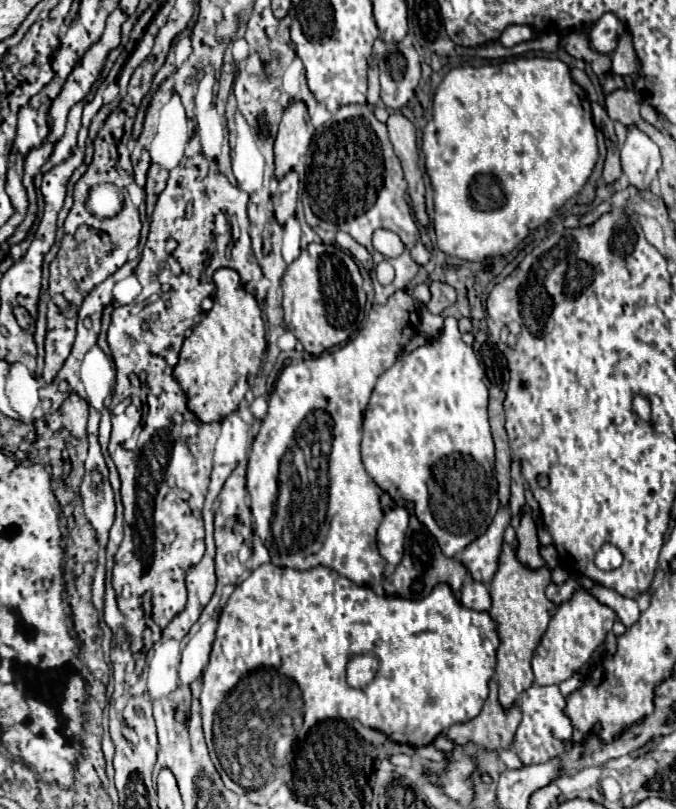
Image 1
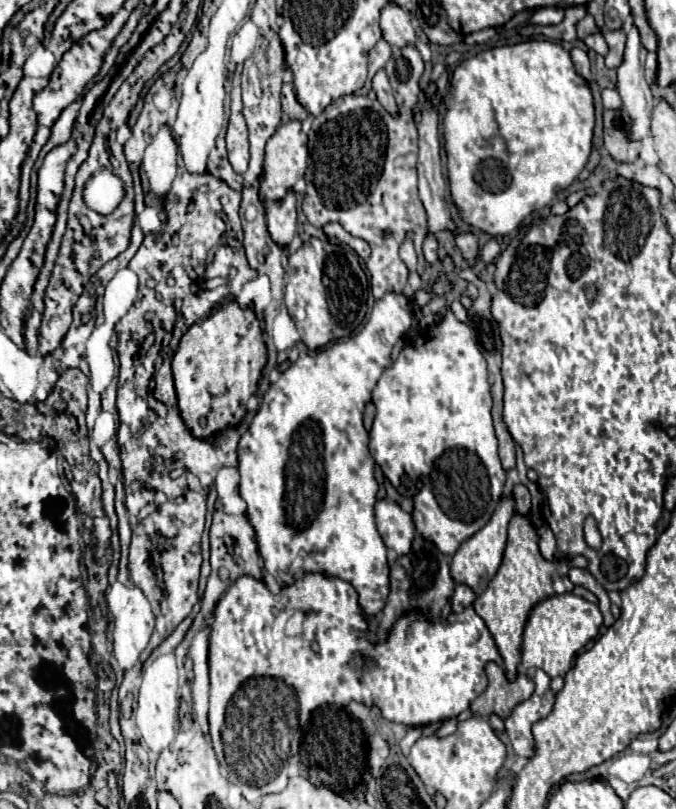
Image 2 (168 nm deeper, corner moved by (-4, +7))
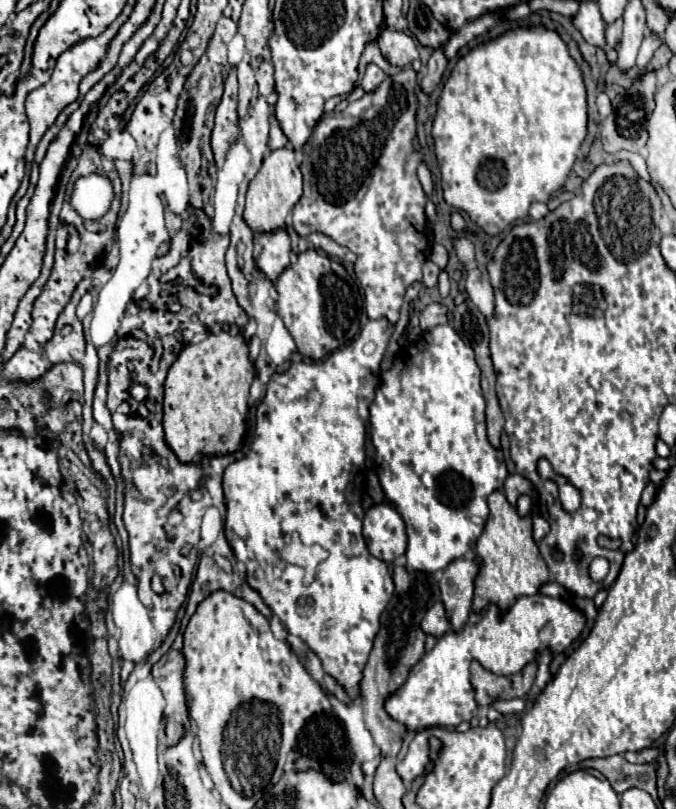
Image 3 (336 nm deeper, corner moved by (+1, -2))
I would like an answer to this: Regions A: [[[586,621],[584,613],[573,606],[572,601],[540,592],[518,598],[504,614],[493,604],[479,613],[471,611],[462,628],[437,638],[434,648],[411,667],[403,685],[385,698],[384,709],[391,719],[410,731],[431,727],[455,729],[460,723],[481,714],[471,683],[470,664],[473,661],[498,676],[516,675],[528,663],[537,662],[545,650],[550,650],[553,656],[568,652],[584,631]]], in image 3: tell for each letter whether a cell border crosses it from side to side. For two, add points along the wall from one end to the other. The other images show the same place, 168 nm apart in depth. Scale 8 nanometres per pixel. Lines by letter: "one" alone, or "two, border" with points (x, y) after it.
A: one

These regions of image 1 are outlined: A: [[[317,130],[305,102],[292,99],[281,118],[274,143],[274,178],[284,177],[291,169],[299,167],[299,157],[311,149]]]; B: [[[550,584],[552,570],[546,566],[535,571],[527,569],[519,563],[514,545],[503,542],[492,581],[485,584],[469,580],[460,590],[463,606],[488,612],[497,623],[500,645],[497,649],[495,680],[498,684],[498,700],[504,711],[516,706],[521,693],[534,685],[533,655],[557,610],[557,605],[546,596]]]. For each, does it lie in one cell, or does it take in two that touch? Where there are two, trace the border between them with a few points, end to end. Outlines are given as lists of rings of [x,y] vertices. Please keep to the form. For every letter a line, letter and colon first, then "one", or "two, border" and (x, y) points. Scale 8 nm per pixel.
A: one
B: two, border (488, 584), (487, 590), (491, 600), (488, 611)

